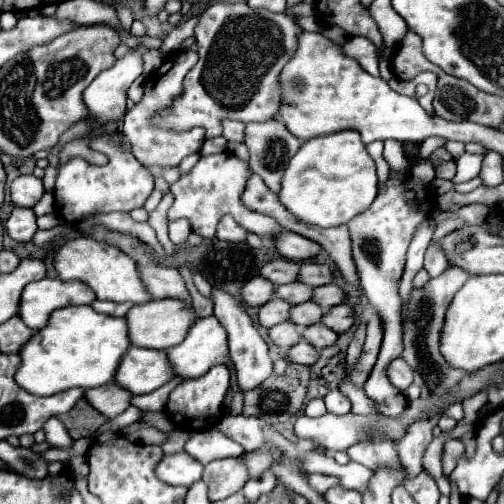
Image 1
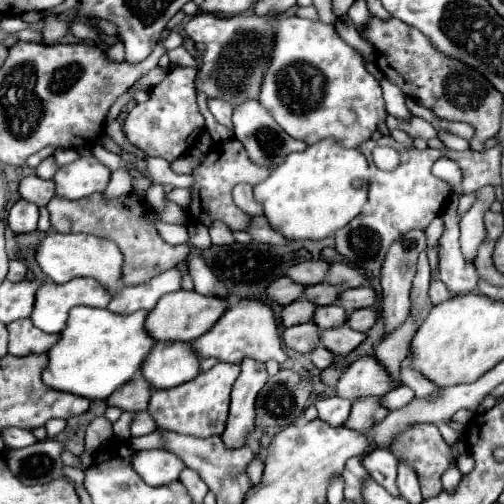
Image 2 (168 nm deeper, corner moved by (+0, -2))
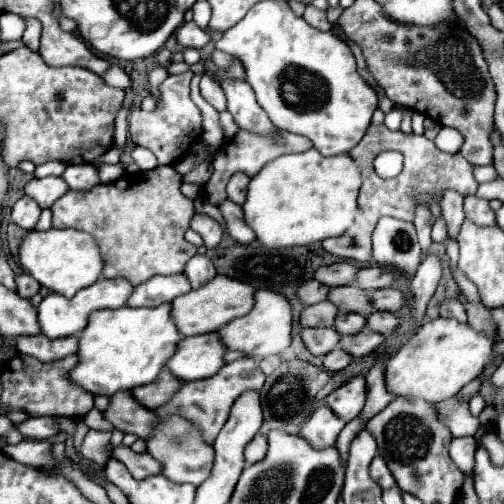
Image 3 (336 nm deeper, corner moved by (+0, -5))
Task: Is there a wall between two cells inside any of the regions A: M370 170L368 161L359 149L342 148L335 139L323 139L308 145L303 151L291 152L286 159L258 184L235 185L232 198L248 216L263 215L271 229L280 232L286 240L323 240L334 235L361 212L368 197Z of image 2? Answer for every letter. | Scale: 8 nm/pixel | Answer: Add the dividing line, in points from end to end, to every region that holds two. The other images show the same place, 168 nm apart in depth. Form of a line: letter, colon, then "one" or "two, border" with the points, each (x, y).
A: two, border (253, 185), (252, 194), (261, 206), (262, 214)

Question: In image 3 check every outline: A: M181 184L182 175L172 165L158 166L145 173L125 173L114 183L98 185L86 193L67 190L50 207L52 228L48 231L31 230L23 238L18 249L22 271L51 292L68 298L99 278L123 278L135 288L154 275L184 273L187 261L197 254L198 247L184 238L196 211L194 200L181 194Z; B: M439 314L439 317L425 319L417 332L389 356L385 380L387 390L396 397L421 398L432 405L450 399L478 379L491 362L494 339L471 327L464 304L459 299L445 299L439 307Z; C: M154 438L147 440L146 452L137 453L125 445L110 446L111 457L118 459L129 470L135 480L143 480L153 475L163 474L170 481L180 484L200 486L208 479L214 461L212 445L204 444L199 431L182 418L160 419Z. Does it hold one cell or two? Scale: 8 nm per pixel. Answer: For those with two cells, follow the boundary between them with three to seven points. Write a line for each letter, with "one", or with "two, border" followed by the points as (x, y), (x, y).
A: two, border (52, 228), (71, 227), (88, 232), (97, 243), (105, 261), (102, 277)
B: two, border (440, 316), (452, 316), (467, 322)
C: two, border (146, 452), (148, 451), (159, 461), (162, 465), (162, 473)

